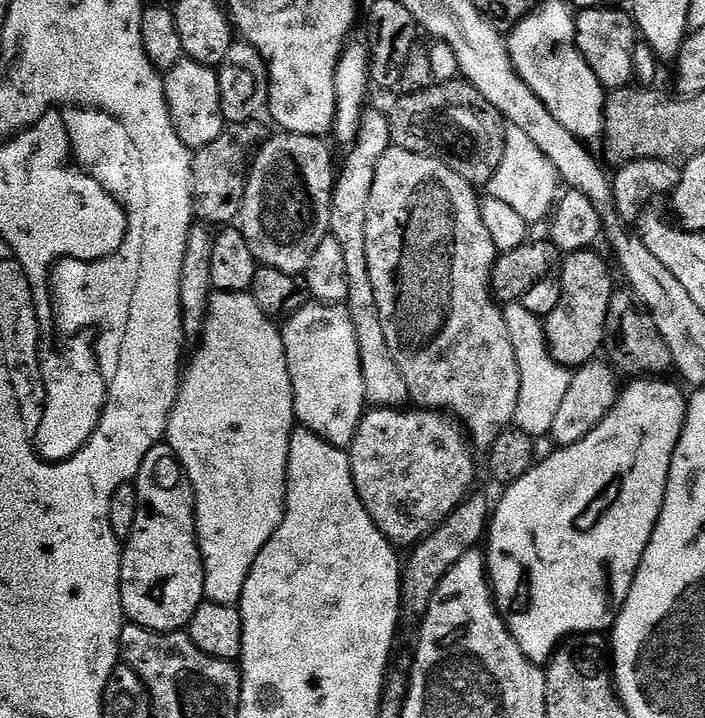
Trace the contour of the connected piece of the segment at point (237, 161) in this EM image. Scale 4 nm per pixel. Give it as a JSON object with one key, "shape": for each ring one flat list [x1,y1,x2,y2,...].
{"shape":[[260,122,228,124,224,133,218,138,214,138,214,142,210,142,204,148,195,149,192,157,192,207,197,221,203,222,208,226,213,226,212,224,228,226,231,225,228,224,231,220,239,221,241,219,244,210,244,191,248,185,250,157,270,135,269,129,266,130,262,125,256,123]]}

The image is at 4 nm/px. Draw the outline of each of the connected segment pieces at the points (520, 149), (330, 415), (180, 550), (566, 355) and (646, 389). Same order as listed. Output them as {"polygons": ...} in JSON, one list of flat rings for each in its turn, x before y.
{"polygons":[[[508,124,505,127,502,162,488,185,489,197,510,206,529,224,535,224,549,217,559,195,558,186,560,179,556,167,534,146,534,142,530,141,521,127]],[[309,303,305,308,297,307,282,324,292,397,296,399,296,419,307,431,329,444,347,449,357,439,360,420,366,411,354,322,347,307,339,303]],[[132,532,122,548,120,562,120,593,124,603,125,617,133,625,148,629,149,632,170,633,178,632,189,627,195,612,206,600,204,590,204,561,194,556,200,556,200,546,190,544,190,558,188,556,188,544,162,544,166,538,162,538,164,532,156,536,152,542,150,538,138,536,138,532]],[[596,250,570,252,563,257,564,269,558,274,561,300,552,313,543,317,544,339,558,363,572,370,593,363,606,344,608,301,612,298,612,272]],[[636,378,633,381,625,392,623,389,617,395,616,404,610,410,610,414,597,428,590,430,590,434,582,437,577,444,572,444,569,448,557,447,553,456,533,463,527,474,511,481,505,487,508,489,505,490,504,497,497,504,495,501,486,533,486,545,488,544,486,567,497,601,524,600,524,612,507,613,506,623,533,664,547,665,557,651,556,643,559,640,567,641,577,634,596,634,604,630,600,628,609,627,614,616,614,608,612,612,611,606,608,605,608,568,614,567,615,564,629,564,629,566,639,564,640,556,646,550,654,526,660,517,660,511,664,505,664,491,668,488,668,471,672,465,672,455,684,429,684,417,688,414,688,406,686,396,680,393,680,388,676,384,663,384,665,381,660,378]]]}

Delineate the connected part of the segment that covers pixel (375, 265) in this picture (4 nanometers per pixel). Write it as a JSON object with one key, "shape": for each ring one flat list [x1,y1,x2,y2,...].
{"shape":[[389,146,376,163,374,186,370,190,370,202,366,210,366,258,370,278,374,286,374,294,382,303,380,317,382,330,386,330,386,346,390,346,390,354,394,354,394,362,398,362,398,370,402,378,406,378,409,397,417,400,424,410,439,410,456,417,464,425,471,443,477,449,491,449,498,437,515,421,516,407,520,397,520,371,518,358,514,354,514,342,510,338,510,330,506,326,504,308,494,299,490,291,492,283,492,267,498,259,498,249,492,240,490,230,484,224,481,201,476,201,477,189,465,182,454,170,446,167,441,160,424,156,420,152,411,152,408,148]]}

